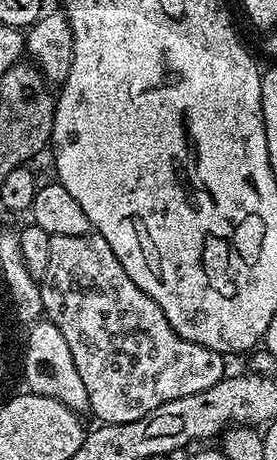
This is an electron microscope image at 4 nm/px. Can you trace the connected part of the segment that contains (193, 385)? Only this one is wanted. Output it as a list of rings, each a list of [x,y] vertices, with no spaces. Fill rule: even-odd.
[[[90,231],[83,235],[55,235],[51,237],[51,256],[47,262],[47,271],[39,278],[44,316],[67,339],[71,350],[71,359],[75,359],[75,368],[83,378],[83,387],[87,387],[89,409],[103,425],[115,423],[135,423],[143,415],[151,415],[155,407],[171,403],[171,399],[183,399],[183,395],[199,395],[207,387],[215,387],[227,375],[225,369],[226,354],[211,351],[199,343],[183,339],[167,323],[167,315],[144,293],[123,271],[123,263],[115,259],[111,243]]]

